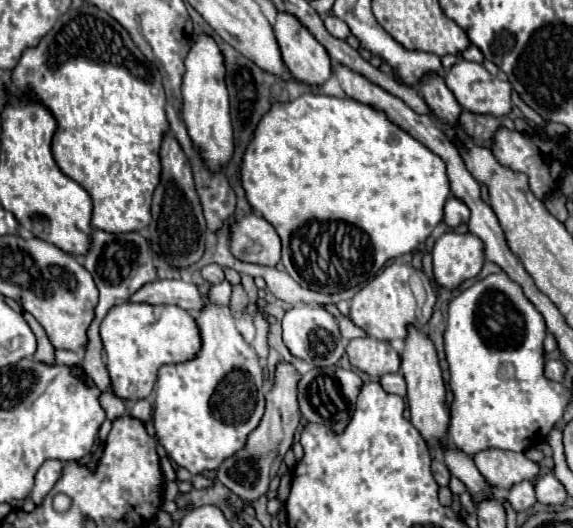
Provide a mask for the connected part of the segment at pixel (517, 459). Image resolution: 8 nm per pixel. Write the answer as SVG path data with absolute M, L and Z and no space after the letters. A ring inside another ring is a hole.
M485 449L473 457L477 469L493 489L509 491L519 481L533 481L539 475L539 465L523 453Z

